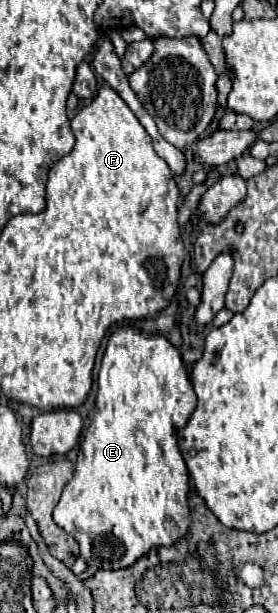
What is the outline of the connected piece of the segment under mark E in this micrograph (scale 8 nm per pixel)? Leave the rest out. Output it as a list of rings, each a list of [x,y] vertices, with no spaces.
[[[129,326],[119,328],[117,332],[111,334],[109,342],[107,342],[107,350],[103,354],[103,362],[101,362],[101,370],[99,370],[99,392],[97,392],[97,404],[95,404],[95,414],[93,420],[81,440],[79,446],[79,456],[77,456],[77,464],[75,464],[75,474],[73,478],[67,482],[61,500],[53,512],[53,520],[57,526],[61,526],[67,534],[71,534],[81,550],[81,558],[87,562],[87,570],[95,572],[95,570],[121,570],[121,568],[129,568],[133,566],[141,556],[145,556],[145,552],[149,552],[151,548],[159,548],[159,546],[173,546],[177,540],[181,540],[191,524],[191,514],[189,514],[189,504],[187,504],[187,494],[189,494],[189,474],[187,474],[187,466],[183,462],[183,454],[179,450],[177,444],[177,432],[179,428],[183,428],[191,416],[191,412],[195,410],[197,398],[195,392],[191,388],[189,376],[183,368],[181,362],[181,354],[179,350],[161,334],[155,336],[147,336],[143,332],[137,332]]]

